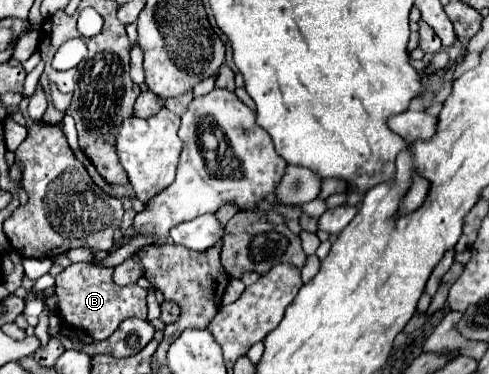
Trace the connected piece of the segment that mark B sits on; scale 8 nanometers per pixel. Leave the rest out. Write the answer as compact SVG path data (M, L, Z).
M72 264L62 274L56 276L56 296L60 300L58 312L64 324L84 330L94 340L106 340L126 318L144 318L146 320L146 296L148 290L138 284L118 286L112 280L112 268L94 266L94 264Z

